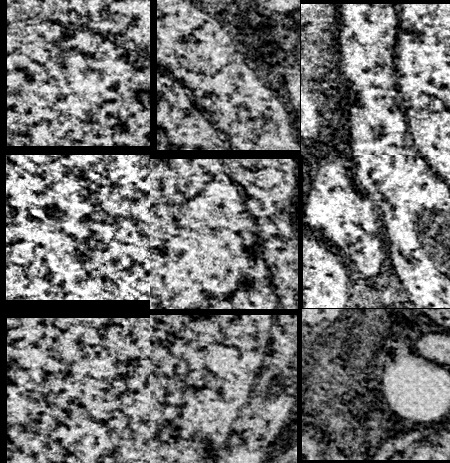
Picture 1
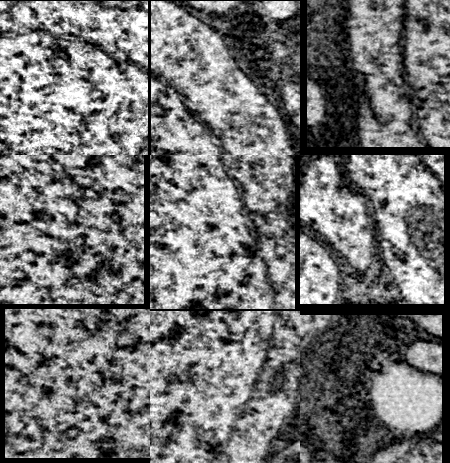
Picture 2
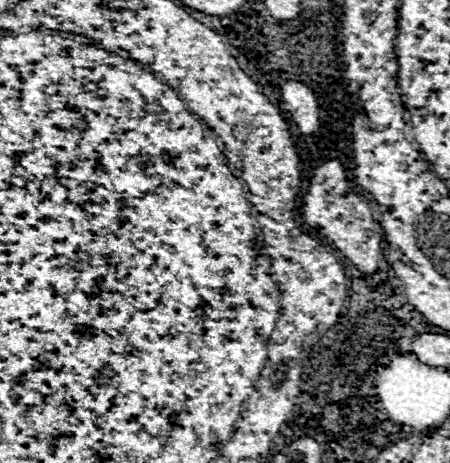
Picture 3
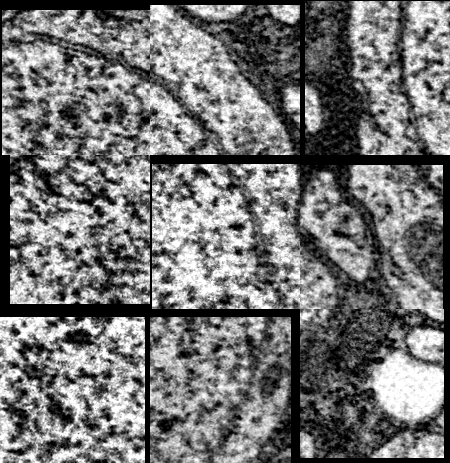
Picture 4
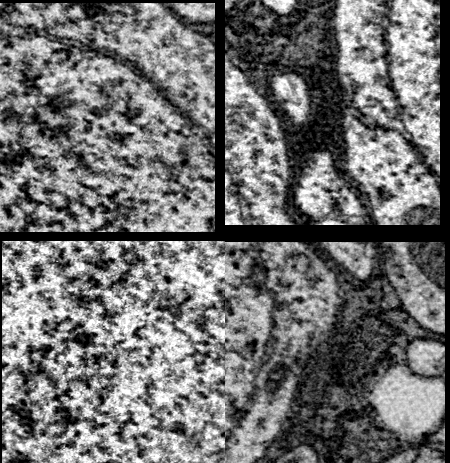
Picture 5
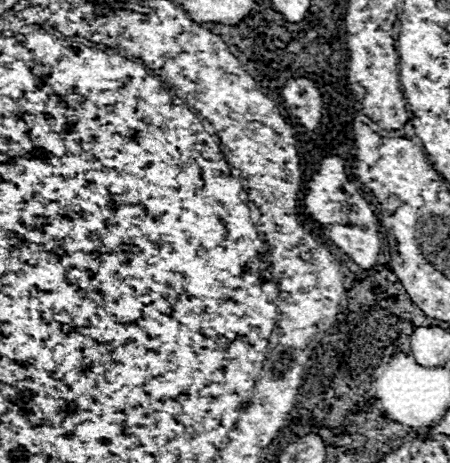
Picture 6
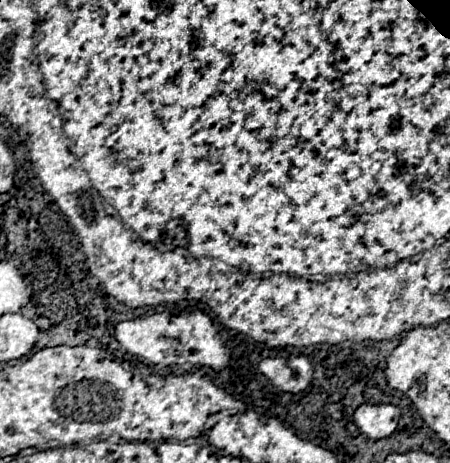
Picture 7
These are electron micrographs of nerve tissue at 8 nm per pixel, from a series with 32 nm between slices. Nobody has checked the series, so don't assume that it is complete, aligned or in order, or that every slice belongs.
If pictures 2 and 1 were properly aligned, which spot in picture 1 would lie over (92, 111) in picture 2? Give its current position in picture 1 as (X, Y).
(101, 101)

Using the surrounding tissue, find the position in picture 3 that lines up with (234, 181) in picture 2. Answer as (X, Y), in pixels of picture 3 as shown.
(240, 181)

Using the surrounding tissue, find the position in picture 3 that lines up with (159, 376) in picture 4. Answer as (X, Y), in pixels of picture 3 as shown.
(168, 368)

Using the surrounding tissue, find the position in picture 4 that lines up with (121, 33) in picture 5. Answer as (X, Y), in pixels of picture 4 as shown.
(133, 40)

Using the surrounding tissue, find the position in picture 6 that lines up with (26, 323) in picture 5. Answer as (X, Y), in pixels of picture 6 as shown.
(25, 314)

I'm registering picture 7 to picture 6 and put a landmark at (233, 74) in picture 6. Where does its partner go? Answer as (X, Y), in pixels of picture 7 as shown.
(349, 329)

